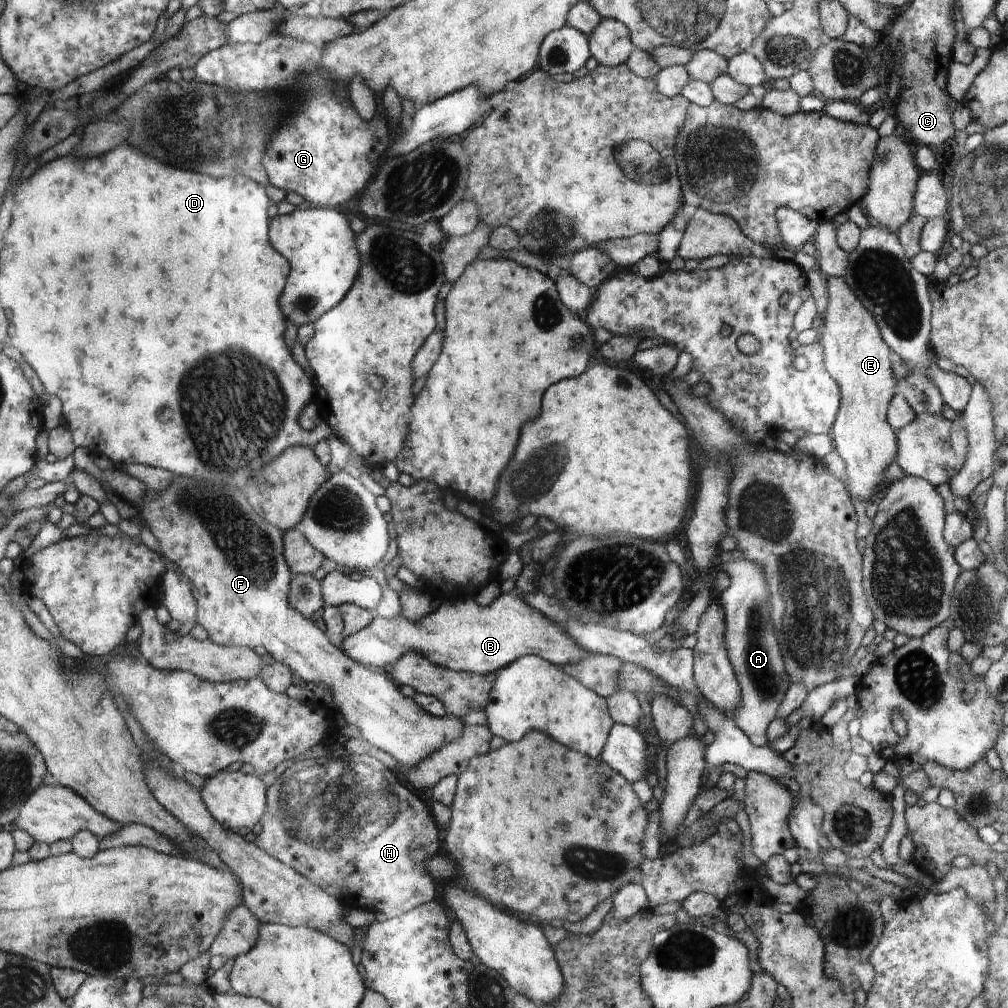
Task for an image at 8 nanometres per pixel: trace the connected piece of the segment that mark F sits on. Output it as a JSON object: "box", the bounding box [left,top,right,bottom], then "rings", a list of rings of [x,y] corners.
{"box":[138,475,465,768],"rings":[[[174,475],[172,482],[170,482],[164,490],[148,490],[148,492],[146,492],[144,504],[138,509],[138,512],[144,522],[144,526],[147,526],[149,531],[156,537],[156,540],[158,540],[163,556],[166,557],[168,561],[174,562],[174,564],[178,566],[178,570],[186,574],[186,576],[190,578],[190,582],[194,583],[194,588],[196,593],[198,593],[197,624],[200,624],[202,628],[206,629],[208,639],[212,640],[212,642],[224,646],[240,645],[251,649],[262,646],[262,648],[266,648],[268,654],[274,658],[274,661],[289,666],[290,670],[294,671],[294,674],[297,674],[298,678],[302,678],[304,682],[307,682],[309,686],[318,685],[319,687],[329,689],[333,700],[332,707],[338,710],[347,724],[358,726],[363,735],[363,740],[366,740],[366,742],[372,744],[372,746],[380,748],[383,752],[389,753],[398,763],[402,763],[403,767],[412,768],[412,766],[420,765],[426,758],[432,757],[434,753],[444,749],[450,742],[461,740],[462,733],[465,732],[465,725],[458,717],[448,714],[444,716],[431,715],[413,698],[402,695],[399,686],[388,673],[368,667],[362,663],[357,663],[354,659],[351,659],[344,650],[338,650],[338,648],[334,646],[334,643],[330,644],[330,640],[326,638],[326,634],[324,634],[322,630],[318,630],[308,618],[302,613],[299,613],[289,603],[289,590],[292,588],[290,580],[293,580],[293,578],[292,574],[290,574],[290,570],[288,570],[289,564],[284,562],[285,556],[282,556],[282,532],[280,532],[279,528],[274,528],[273,524],[270,524],[266,519],[263,519],[261,515],[256,514],[256,512],[250,508],[250,504],[248,504],[248,500],[246,500],[246,496],[244,496],[242,490],[238,490],[238,488],[234,488],[234,486],[216,486],[216,484],[210,484],[210,482],[206,482],[206,486],[204,486],[204,482],[200,482],[200,480]]]}

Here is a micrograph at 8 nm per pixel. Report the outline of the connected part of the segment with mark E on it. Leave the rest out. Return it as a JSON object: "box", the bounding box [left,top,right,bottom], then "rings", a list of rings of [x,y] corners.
{"box":[818,275,899,503],"rings":[[[828,275],[827,277],[828,304],[824,316],[824,326],[820,330],[818,342],[822,346],[824,367],[834,378],[840,388],[840,404],[830,436],[835,452],[843,459],[846,466],[845,488],[853,500],[870,503],[872,494],[880,484],[886,484],[884,472],[895,460],[898,449],[896,434],[888,423],[887,412],[890,400],[897,393],[899,379],[894,374],[894,357],[890,348],[881,337],[880,330],[862,302],[851,292],[850,286],[844,282],[844,277]]]}

